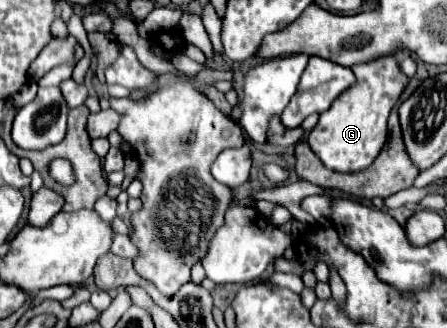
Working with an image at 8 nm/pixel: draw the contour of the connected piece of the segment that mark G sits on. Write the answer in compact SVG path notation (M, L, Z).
M383 57L363 65L355 65L351 71L357 77L353 89L347 89L331 105L331 109L319 117L319 123L307 135L307 143L321 159L321 163L337 173L357 173L367 169L367 165L375 161L379 149L383 149L387 141L389 113L409 81L409 77L399 71L399 63L395 57Z

